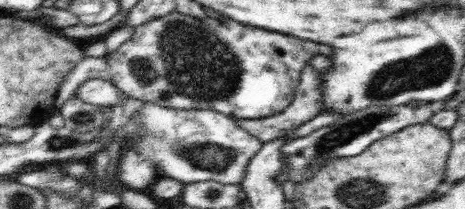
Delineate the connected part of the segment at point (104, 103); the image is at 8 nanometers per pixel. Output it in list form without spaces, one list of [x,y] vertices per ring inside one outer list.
[[[91,79],[79,87],[75,96],[105,108],[114,108],[132,97],[124,94],[116,85],[102,79]]]

